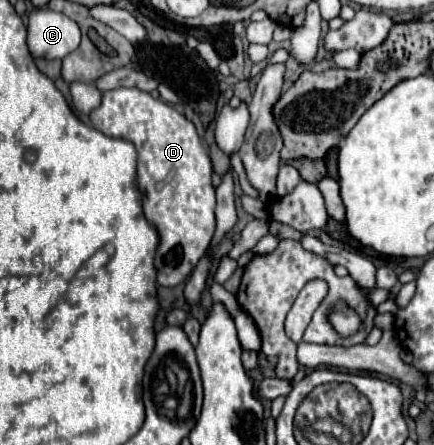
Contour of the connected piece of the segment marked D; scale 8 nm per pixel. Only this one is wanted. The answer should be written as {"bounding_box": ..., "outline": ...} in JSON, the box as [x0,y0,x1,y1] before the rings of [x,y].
{"bounding_box":[89,87,215,287],"outline":[[[125,87],[103,93],[101,105],[89,117],[101,133],[127,139],[137,147],[137,181],[143,193],[143,211],[147,221],[159,231],[157,283],[163,287],[181,285],[207,251],[215,233],[213,169],[195,125],[169,103],[141,89]]]}

